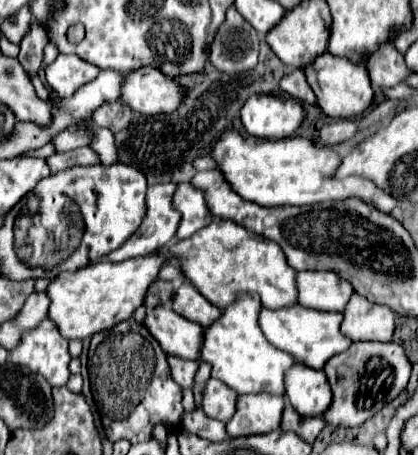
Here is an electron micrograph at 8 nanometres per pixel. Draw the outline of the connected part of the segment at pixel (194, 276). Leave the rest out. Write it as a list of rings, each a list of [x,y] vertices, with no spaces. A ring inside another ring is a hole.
[[[215,219],[169,251],[183,263],[187,281],[219,309],[229,307],[243,291],[257,293],[267,309],[281,309],[297,303],[297,271],[287,263],[283,249],[229,219]]]

